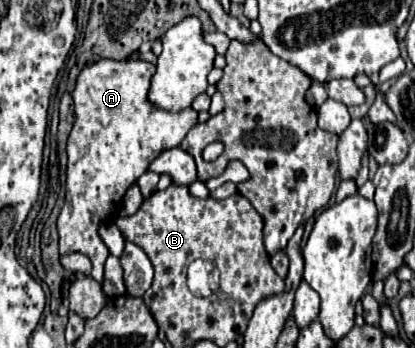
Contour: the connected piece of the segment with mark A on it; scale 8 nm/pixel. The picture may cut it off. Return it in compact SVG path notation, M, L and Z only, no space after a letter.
M99 60L81 70L75 90L73 90L73 104L75 104L75 124L69 134L67 142L67 182L65 182L65 206L57 220L59 230L59 252L61 256L71 252L81 252L91 258L93 272L91 276L101 282L103 280L103 264L109 256L107 246L97 234L97 226L103 220L111 220L123 208L123 196L131 184L139 180L139 176L149 168L149 164L165 150L175 148L187 136L187 132L197 124L197 112L193 108L185 108L183 112L167 112L155 108L149 98L151 76L155 74L155 66L143 60Z

